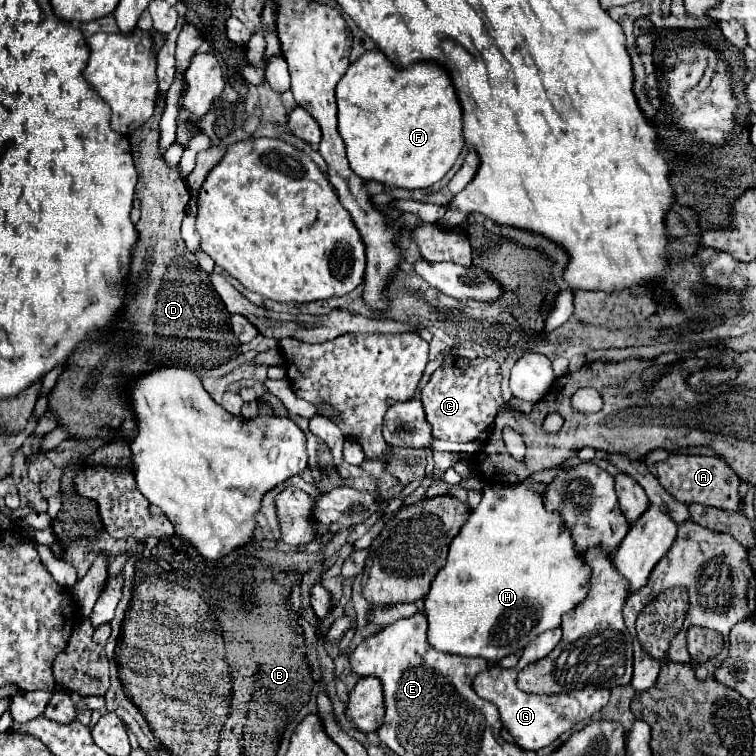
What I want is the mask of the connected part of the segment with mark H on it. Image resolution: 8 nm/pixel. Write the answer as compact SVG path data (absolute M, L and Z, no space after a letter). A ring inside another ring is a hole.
M524 483L516 485L486 485L482 501L472 509L468 523L452 541L448 561L444 569L432 581L424 607L428 617L428 643L444 653L482 657L490 663L498 663L508 653L522 649L540 633L560 627L564 613L580 605L590 591L590 567L584 557L576 553L572 545L572 533L566 529L558 513L550 513L544 507L542 495L532 491Z

